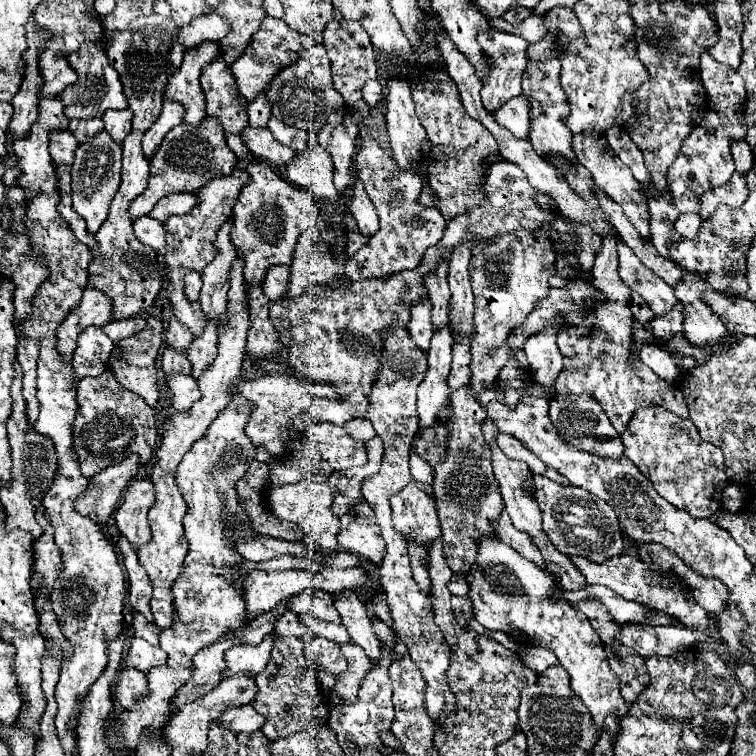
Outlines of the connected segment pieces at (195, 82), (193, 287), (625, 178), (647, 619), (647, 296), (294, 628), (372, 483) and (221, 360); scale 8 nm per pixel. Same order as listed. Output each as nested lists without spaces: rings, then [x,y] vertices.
[[[204,42],[196,48],[186,50],[182,66],[170,76],[164,98],[180,102],[186,108],[184,122],[186,124],[200,124],[202,118],[206,118],[206,102],[204,92],[200,88],[200,72],[204,64],[210,64],[220,54],[218,42]]]
[[[188,272],[186,276],[184,276],[184,294],[186,294],[186,298],[188,300],[192,300],[192,302],[196,302],[198,300],[198,292],[200,292],[200,288],[202,288],[202,278],[200,278],[200,274],[198,272]]]
[[[592,130],[592,132],[582,132],[582,134],[574,136],[572,148],[574,148],[574,154],[576,154],[578,162],[590,170],[596,186],[604,188],[604,194],[606,194],[610,200],[614,200],[616,204],[622,206],[624,214],[628,216],[628,220],[632,222],[632,226],[638,230],[638,234],[640,234],[644,240],[648,240],[648,232],[650,232],[648,220],[650,220],[650,216],[648,216],[648,202],[644,200],[644,194],[640,192],[640,182],[632,176],[632,170],[630,170],[630,168],[616,156],[616,152],[610,148],[606,136],[604,136],[602,132],[596,132],[596,130]]]
[[[588,584],[580,590],[572,590],[572,592],[556,588],[556,592],[552,592],[552,600],[568,600],[568,604],[572,604],[572,606],[576,606],[580,600],[600,600],[600,604],[604,604],[608,608],[608,612],[612,614],[616,624],[624,624],[624,622],[638,622],[638,624],[650,624],[650,626],[680,624],[680,622],[672,620],[672,616],[652,612],[650,608],[644,608],[644,604],[628,602],[620,594],[612,592],[610,588],[604,588],[598,584],[592,584],[592,586]]]
[[[622,240],[618,242],[618,260],[620,278],[648,302],[654,316],[662,316],[664,312],[670,312],[676,304],[680,304],[674,290],[664,284],[664,280],[660,280],[654,272],[650,272]]]
[[[292,610],[284,612],[284,616],[280,616],[280,620],[276,622],[276,628],[274,632],[278,636],[296,636],[296,638],[302,638],[302,624],[300,624],[300,616]]]
[[[392,328],[384,336],[384,352],[380,356],[380,362],[382,362],[382,368],[370,394],[368,418],[376,434],[384,442],[384,458],[382,458],[380,472],[364,480],[362,496],[372,506],[376,516],[382,520],[382,516],[390,512],[390,496],[400,492],[400,488],[404,488],[408,482],[412,482],[412,476],[408,470],[408,452],[410,452],[410,442],[414,438],[414,432],[418,428],[418,412],[416,412],[418,384],[426,376],[428,362],[424,354],[412,342],[406,328]]]
[[[236,258],[232,262],[230,292],[228,292],[228,316],[230,316],[230,322],[228,322],[226,328],[218,330],[218,356],[212,362],[212,366],[208,368],[208,372],[204,372],[202,378],[198,380],[202,398],[186,414],[180,414],[180,412],[172,414],[172,420],[164,428],[162,444],[156,450],[156,464],[154,464],[152,476],[150,476],[154,486],[156,486],[156,504],[148,512],[148,522],[150,522],[150,528],[152,528],[152,540],[144,548],[138,550],[138,558],[140,558],[140,564],[144,566],[144,570],[148,572],[152,588],[154,588],[152,600],[150,600],[150,608],[152,608],[154,622],[156,622],[158,628],[168,628],[174,622],[172,620],[172,616],[174,616],[172,582],[182,572],[184,558],[188,554],[188,542],[186,542],[184,528],[182,528],[182,518],[186,514],[186,504],[184,504],[184,496],[182,496],[182,492],[178,490],[178,484],[176,484],[176,466],[180,464],[182,456],[192,448],[192,444],[204,436],[208,424],[218,416],[218,412],[224,410],[226,404],[232,400],[232,394],[228,392],[228,388],[232,388],[234,380],[240,376],[240,366],[242,366],[244,346],[246,346],[246,334],[248,334],[248,328],[250,328],[248,310],[244,306],[246,294],[244,294],[242,266],[244,266],[244,262],[240,258]]]

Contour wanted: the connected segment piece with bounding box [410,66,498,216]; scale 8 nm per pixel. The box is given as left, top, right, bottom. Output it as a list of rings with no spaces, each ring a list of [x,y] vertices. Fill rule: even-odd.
[[[414,70],[410,76],[412,82],[412,100],[416,104],[416,116],[420,118],[422,126],[426,128],[428,140],[432,150],[428,154],[428,180],[430,186],[438,194],[438,208],[446,216],[460,216],[468,208],[480,206],[484,200],[482,186],[486,184],[486,176],[490,166],[484,158],[496,156],[498,146],[494,136],[474,118],[464,112],[460,104],[460,94],[456,92],[456,84],[452,84],[446,72],[438,70]]]

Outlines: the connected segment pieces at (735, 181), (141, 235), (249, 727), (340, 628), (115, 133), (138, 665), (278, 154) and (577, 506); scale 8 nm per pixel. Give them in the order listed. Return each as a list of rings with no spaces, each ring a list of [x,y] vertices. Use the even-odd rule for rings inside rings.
[[[734,172],[732,180],[730,180],[726,186],[714,188],[714,190],[706,192],[706,194],[700,198],[700,202],[702,202],[700,216],[702,216],[702,218],[710,218],[718,204],[728,204],[728,206],[732,206],[732,208],[738,208],[738,206],[744,204],[746,198],[748,198],[746,180],[744,180],[742,174]]]
[[[140,216],[134,220],[134,234],[138,236],[138,240],[152,246],[156,252],[162,252],[166,246],[164,242],[166,226],[160,224],[158,220],[152,220],[150,216]]]
[[[244,704],[244,708],[228,708],[228,712],[224,712],[224,716],[218,718],[220,724],[224,724],[226,728],[238,732],[256,732],[264,726],[264,716],[260,716],[260,712],[256,712],[256,708],[252,708],[252,704]]]
[[[312,620],[310,624],[312,624],[312,630],[316,636],[324,636],[340,646],[350,642],[350,636],[348,636],[344,624],[332,624],[332,622],[322,622],[322,620]]]
[[[108,110],[108,112],[104,112],[102,120],[104,120],[104,130],[108,130],[118,144],[122,144],[130,132],[130,126],[132,126],[130,124],[132,122],[130,110],[120,110],[120,112]]]
[[[132,638],[130,650],[126,654],[126,666],[132,666],[146,674],[150,668],[154,668],[158,664],[166,664],[166,654],[162,652],[162,648],[150,646],[142,638]]]
[[[248,126],[244,130],[244,142],[246,142],[248,150],[254,154],[254,158],[268,162],[270,166],[278,166],[278,168],[290,166],[292,156],[296,156],[294,152],[290,152],[290,148],[280,144],[268,128],[250,128]]]
[[[538,474],[534,476],[534,488],[542,512],[544,532],[560,552],[568,556],[584,556],[592,562],[604,562],[606,558],[624,552],[624,536],[618,526],[618,518],[612,506],[608,506],[604,500],[592,496],[584,488],[576,488],[572,484],[562,486]]]

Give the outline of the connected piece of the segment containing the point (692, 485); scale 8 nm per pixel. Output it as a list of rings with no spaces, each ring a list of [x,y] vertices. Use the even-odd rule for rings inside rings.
[[[658,404],[644,406],[632,414],[632,420],[620,438],[624,444],[624,454],[670,504],[690,512],[696,518],[708,518],[720,508],[722,492],[728,486],[724,456],[720,448],[700,440],[700,434],[690,418],[680,418]]]

